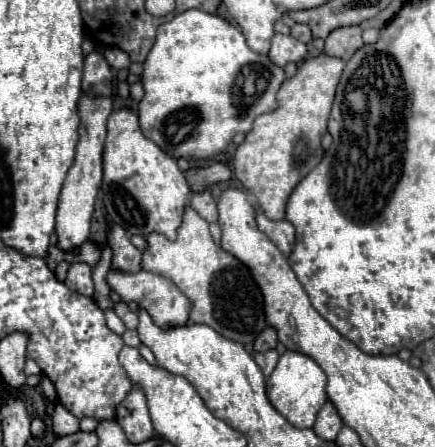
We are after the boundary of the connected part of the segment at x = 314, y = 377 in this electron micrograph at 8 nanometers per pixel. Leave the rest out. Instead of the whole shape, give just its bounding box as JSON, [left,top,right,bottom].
[266,350,326,428]

